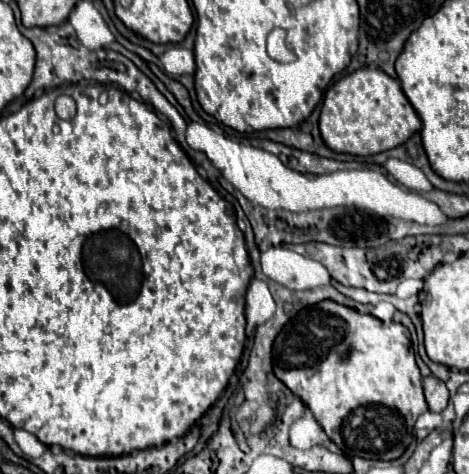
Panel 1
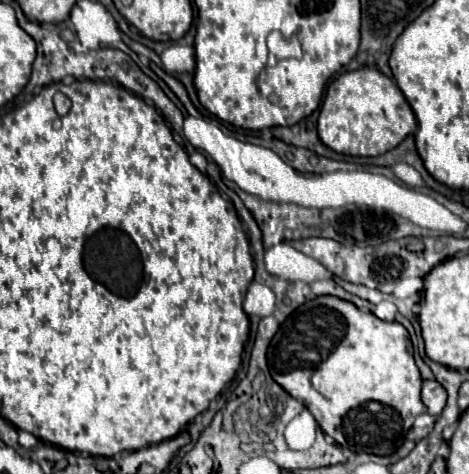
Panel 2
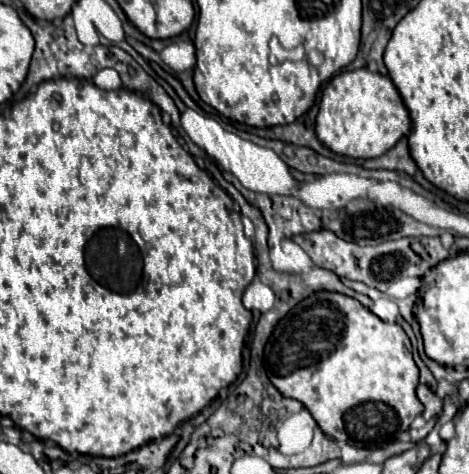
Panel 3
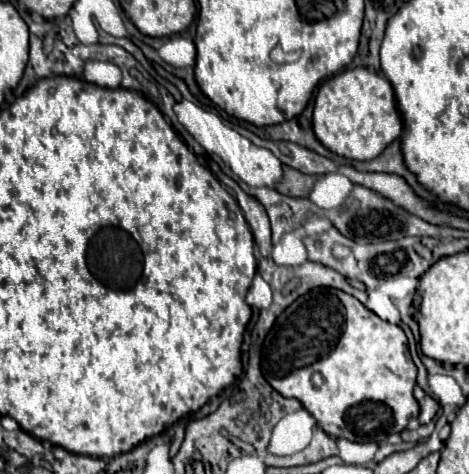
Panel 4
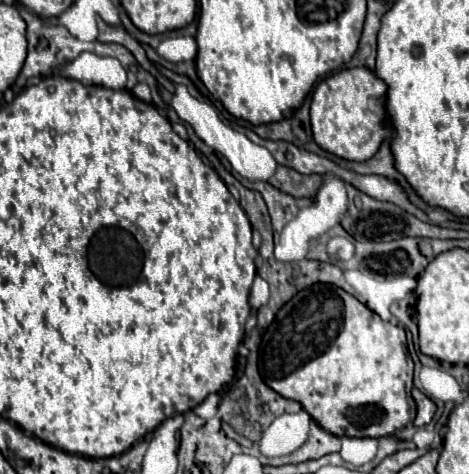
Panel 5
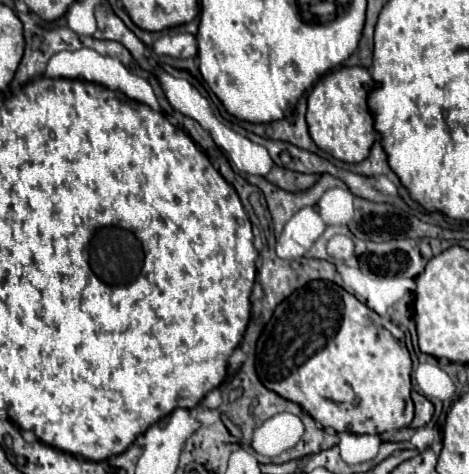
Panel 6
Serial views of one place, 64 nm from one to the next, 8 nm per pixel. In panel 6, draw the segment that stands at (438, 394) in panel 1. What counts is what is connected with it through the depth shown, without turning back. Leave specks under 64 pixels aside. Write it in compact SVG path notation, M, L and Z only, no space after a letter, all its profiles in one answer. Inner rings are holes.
M412 392L412 400L414 400L414 406L416 406L416 414L414 414L414 420L412 420L410 428L422 428L422 426L426 426L430 422L434 406L432 406L432 402L428 398L424 398L418 392Z

